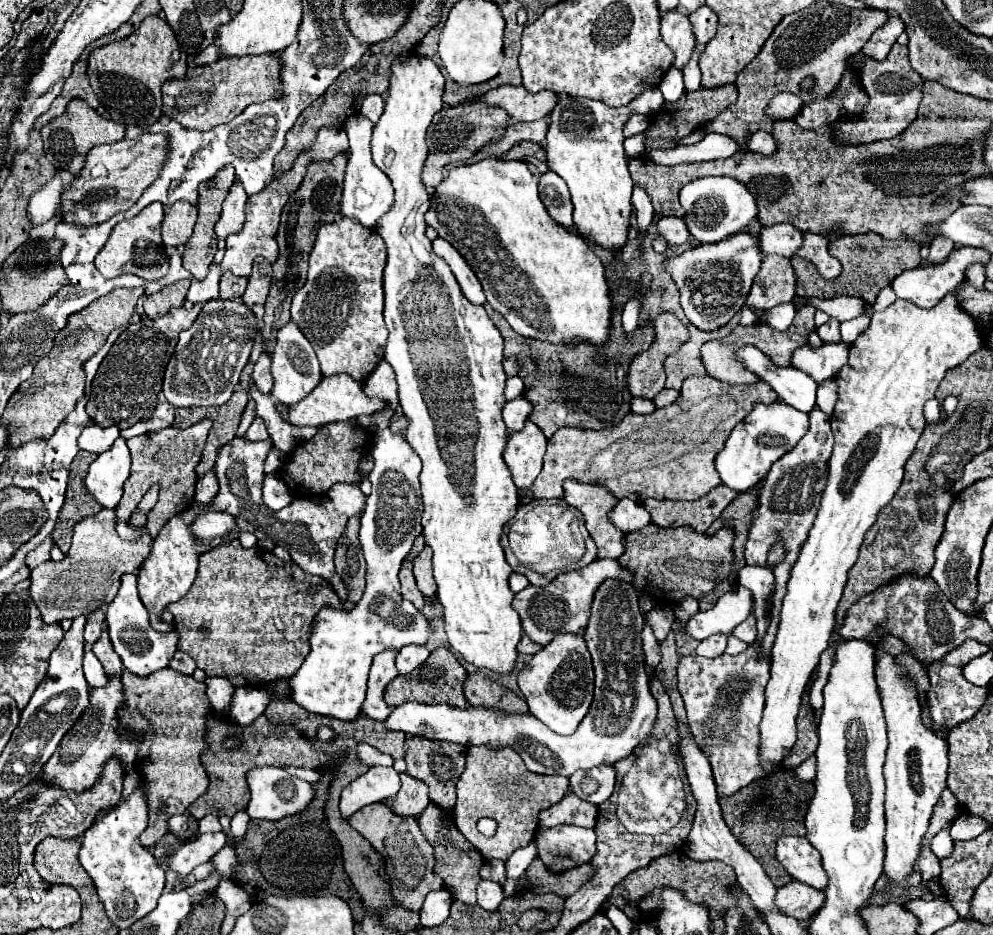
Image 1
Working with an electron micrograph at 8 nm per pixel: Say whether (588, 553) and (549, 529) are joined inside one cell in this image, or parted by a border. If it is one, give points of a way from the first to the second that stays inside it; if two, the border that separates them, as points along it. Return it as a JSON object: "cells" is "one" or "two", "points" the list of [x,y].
{"cells":"one","points":[[585,559],[579,564]]}

